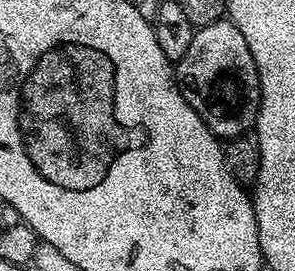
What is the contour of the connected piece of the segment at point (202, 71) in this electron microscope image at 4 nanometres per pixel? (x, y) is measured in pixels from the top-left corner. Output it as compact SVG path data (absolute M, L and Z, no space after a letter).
M221 18L195 29L190 50L186 50L186 54L175 65L174 75L182 98L186 98L198 118L202 118L202 122L206 122L209 130L221 141L234 140L237 136L251 133L255 129L260 109L260 75L254 62L254 54L250 54L250 46L246 38L242 38L242 30L238 30L238 26L234 26L231 20Z

